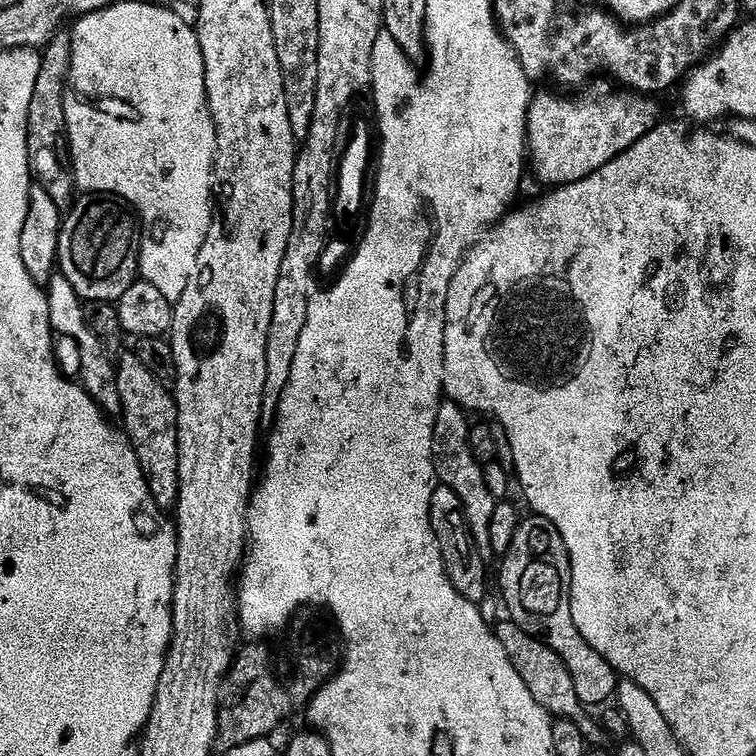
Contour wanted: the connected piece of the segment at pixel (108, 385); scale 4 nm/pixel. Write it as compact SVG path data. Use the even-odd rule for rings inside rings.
M59 274L53 275L46 285L46 297L48 313L52 323L53 333L69 336L74 343L80 347L80 377L79 383L84 387L92 399L100 405L105 413L114 414L120 412L120 395L116 385L116 369L113 357L106 354L102 342L88 329L88 323L84 317L85 301L81 300L79 294L70 286L66 277Z

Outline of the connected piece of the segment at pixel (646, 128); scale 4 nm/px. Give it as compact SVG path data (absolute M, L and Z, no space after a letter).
M616 90L616 93L612 92L588 92L583 94L576 94L571 100L571 95L560 94L564 96L556 97L552 92L544 92L541 94L533 95L532 105L528 107L528 152L530 153L530 172L537 176L544 184L552 184L548 186L559 186L562 184L573 184L578 182L582 178L586 178L590 174L594 174L598 170L602 170L602 166L606 166L614 158L618 158L626 150L630 150L630 146L634 146L634 142L638 142L646 134L650 134L660 123L660 108L655 104L655 99L649 98L647 95L630 92L624 90Z

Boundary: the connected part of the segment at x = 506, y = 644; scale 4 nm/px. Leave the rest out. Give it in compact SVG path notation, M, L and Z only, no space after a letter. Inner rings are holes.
M504 618L504 621L494 628L498 642L506 650L514 670L518 670L518 678L526 682L526 690L530 690L530 695L534 697L534 702L542 706L553 718L562 720L573 720L582 730L582 734L587 738L589 745L596 746L601 743L604 732L587 716L585 705L580 703L578 694L574 691L574 678L570 678L570 670L566 670L566 662L546 642L534 638L522 626L518 626L511 618Z

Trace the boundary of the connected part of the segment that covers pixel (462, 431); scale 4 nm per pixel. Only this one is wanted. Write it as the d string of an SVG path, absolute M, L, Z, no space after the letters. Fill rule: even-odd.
M441 403L438 418L434 418L434 466L437 481L443 487L454 490L454 494L458 494L468 519L468 531L475 538L477 548L481 553L488 554L492 552L490 522L494 518L498 501L494 494L490 494L490 486L486 486L483 467L470 450L469 427L470 416L465 409L459 404Z

